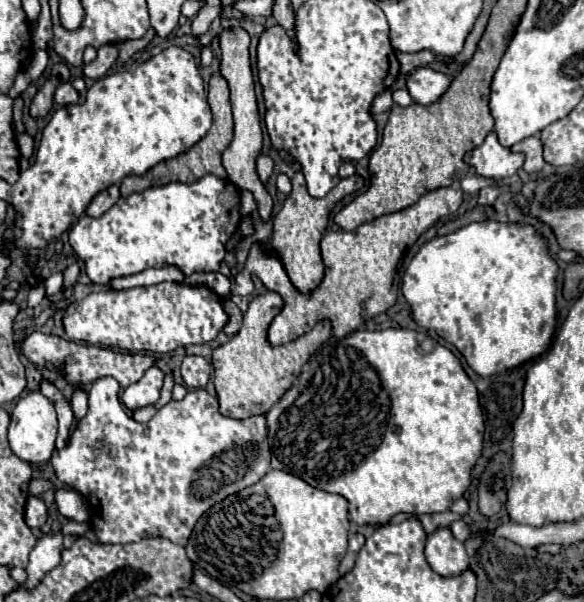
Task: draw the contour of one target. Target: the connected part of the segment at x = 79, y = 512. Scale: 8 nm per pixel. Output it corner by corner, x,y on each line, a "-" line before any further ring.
57,490
55,492
55,504
63,516
75,522
85,522
91,516
91,506
87,500
75,492
75,490

